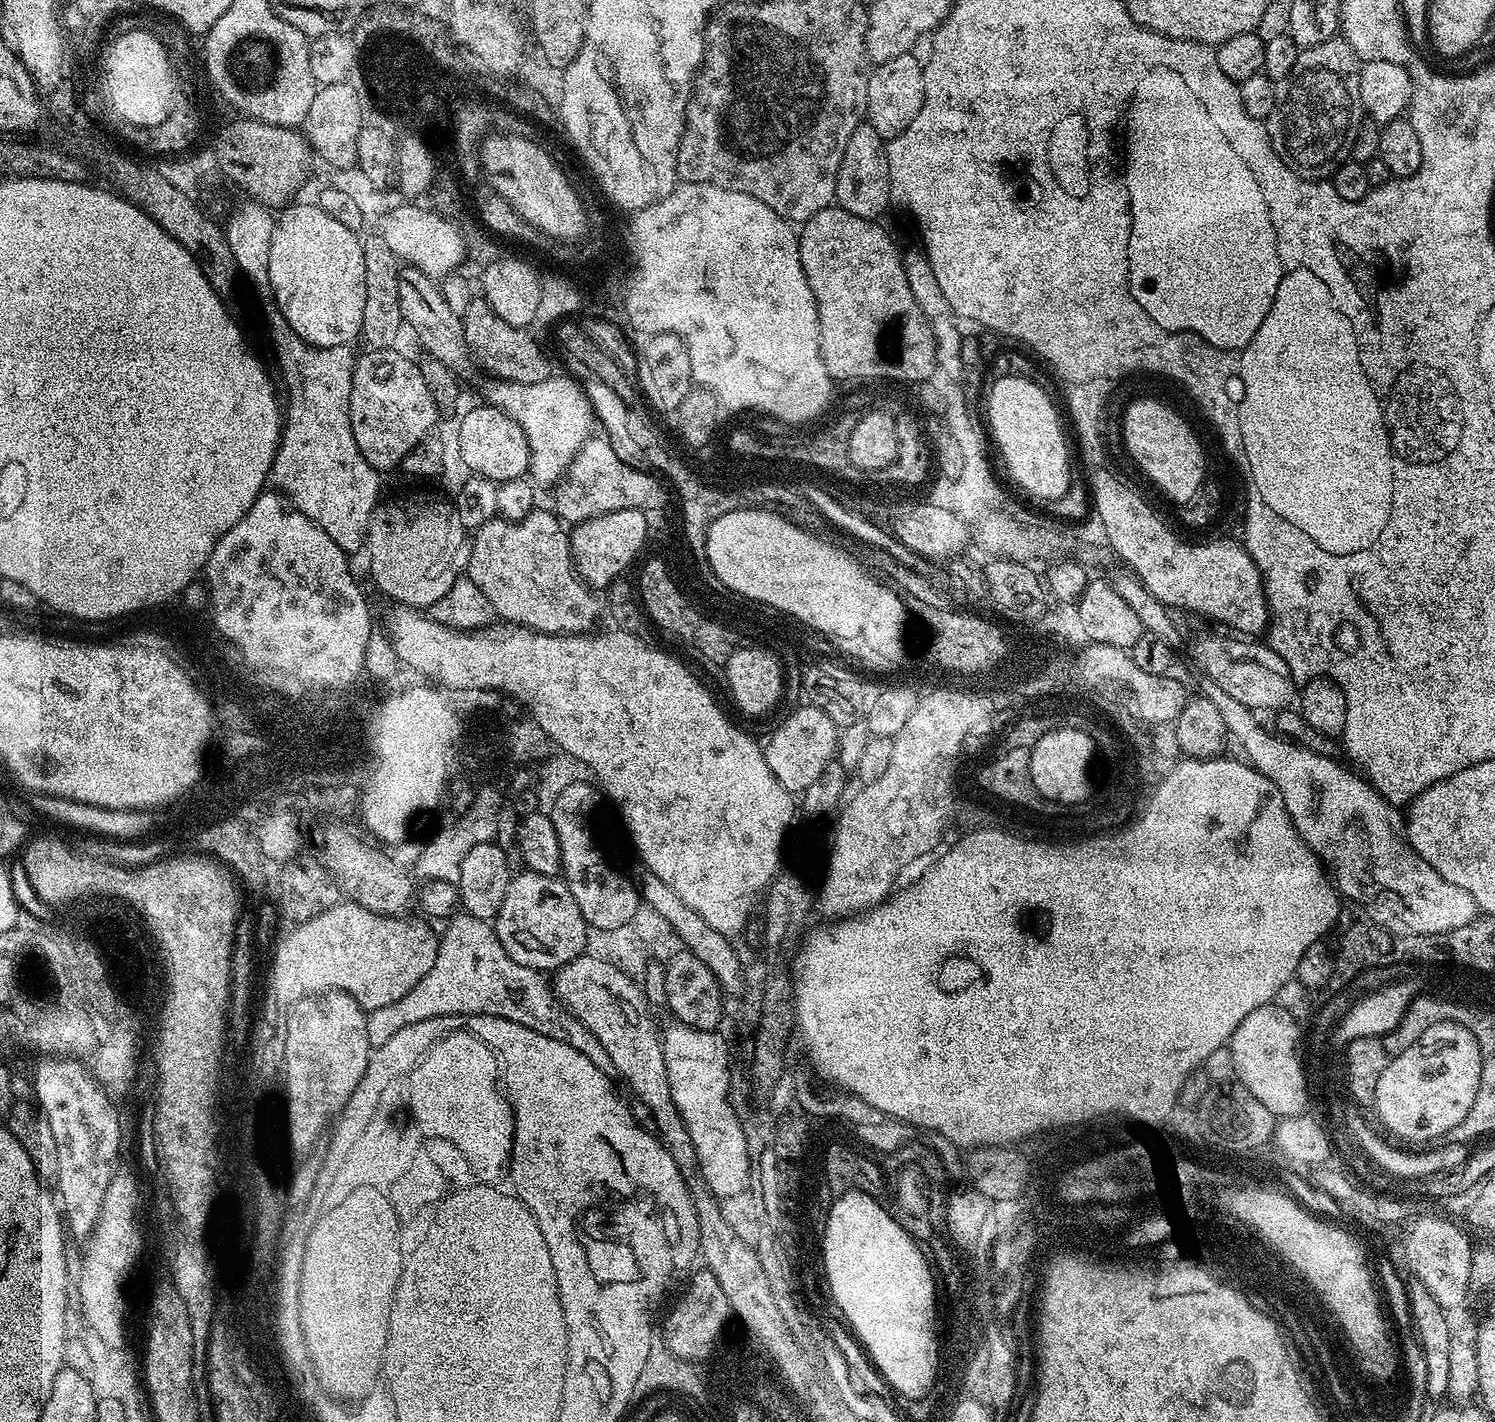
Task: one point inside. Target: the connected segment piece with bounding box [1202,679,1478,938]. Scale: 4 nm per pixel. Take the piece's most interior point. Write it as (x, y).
(1344, 820)

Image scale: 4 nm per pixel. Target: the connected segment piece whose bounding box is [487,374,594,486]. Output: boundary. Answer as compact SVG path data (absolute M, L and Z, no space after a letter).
M550 374L542 382L523 384L509 380L491 381L487 403L502 410L522 426L530 446L527 475L533 484L555 485L568 471L580 447L593 435L594 413L588 395L571 375Z

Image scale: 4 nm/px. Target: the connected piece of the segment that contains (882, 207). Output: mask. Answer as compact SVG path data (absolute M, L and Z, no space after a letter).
M861 122L854 130L854 138L850 138L850 148L844 152L848 160L841 162L836 171L835 203L858 218L879 221L888 208L888 196L890 200L893 195L886 141L874 126Z

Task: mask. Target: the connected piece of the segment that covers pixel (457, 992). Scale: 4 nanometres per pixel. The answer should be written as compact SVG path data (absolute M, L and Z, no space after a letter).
M456 915L453 921L446 925L443 932L439 937L440 945L438 954L434 958L434 966L430 966L426 976L409 992L402 994L402 998L398 998L396 1002L390 1002L390 1006L382 1006L378 1010L367 1013L366 1034L368 1043L373 1049L382 1046L382 1042L386 1042L390 1034L402 1030L402 1026L410 1026L413 1022L426 1022L426 1018L497 1016L510 1018L510 1022L522 1022L522 1026L530 1026L530 1030L538 1030L538 1034L558 1038L558 1042L566 1042L574 1046L574 1050L582 1050L582 1054L586 1054L586 1058L590 1058L590 1062L594 1062L594 1066L598 1066L603 1072L613 1071L610 1058L607 1057L606 1050L602 1048L602 1043L598 1042L598 1038L557 1000L550 987L549 977L541 969L522 966L522 962L514 962L514 958L506 954L502 942L496 937L495 927L489 921L479 920L469 915Z

